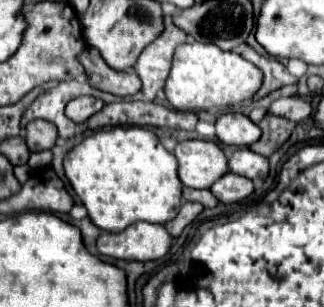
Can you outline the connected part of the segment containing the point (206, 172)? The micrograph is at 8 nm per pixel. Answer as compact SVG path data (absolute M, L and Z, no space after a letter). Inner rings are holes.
M184 140L176 146L174 156L178 158L178 166L180 166L178 176L182 184L190 188L210 188L220 176L228 172L228 160L222 148L212 140Z

